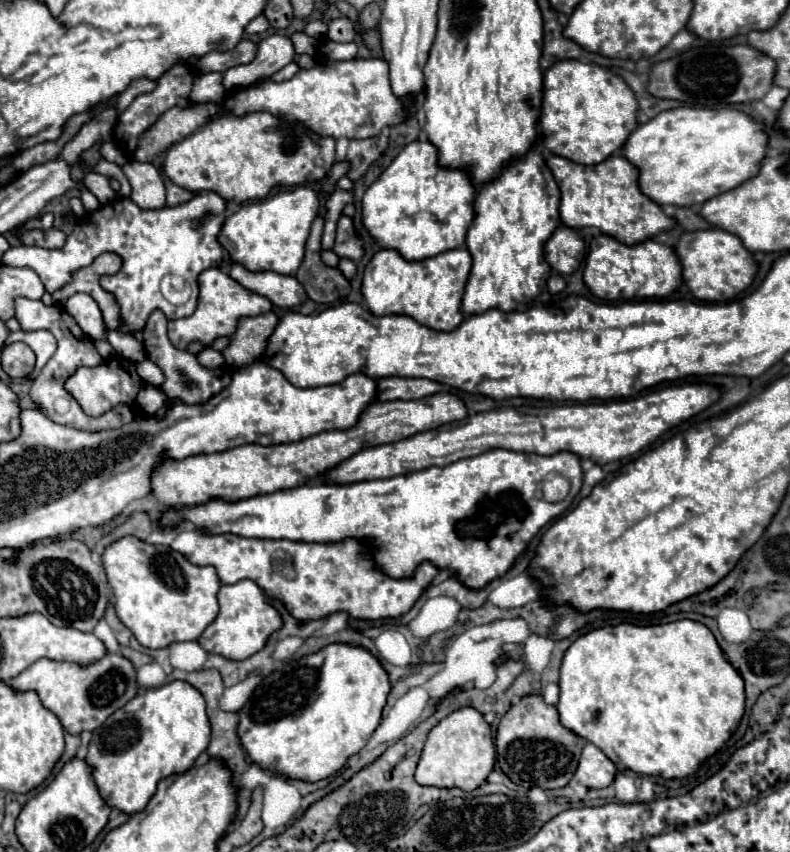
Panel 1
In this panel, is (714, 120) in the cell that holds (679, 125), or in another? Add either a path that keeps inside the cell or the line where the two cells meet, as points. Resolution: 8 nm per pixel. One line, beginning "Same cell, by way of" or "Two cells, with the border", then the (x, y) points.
Same cell, by way of (700, 129)

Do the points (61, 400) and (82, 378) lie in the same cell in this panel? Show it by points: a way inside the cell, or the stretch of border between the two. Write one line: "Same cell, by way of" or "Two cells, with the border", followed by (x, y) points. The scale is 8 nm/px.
Two cells, with the border (105, 361), (99, 366), (79, 367), (64, 382), (64, 388), (72, 395), (72, 398), (76, 399), (80, 408), (88, 416), (98, 417), (103, 414)

